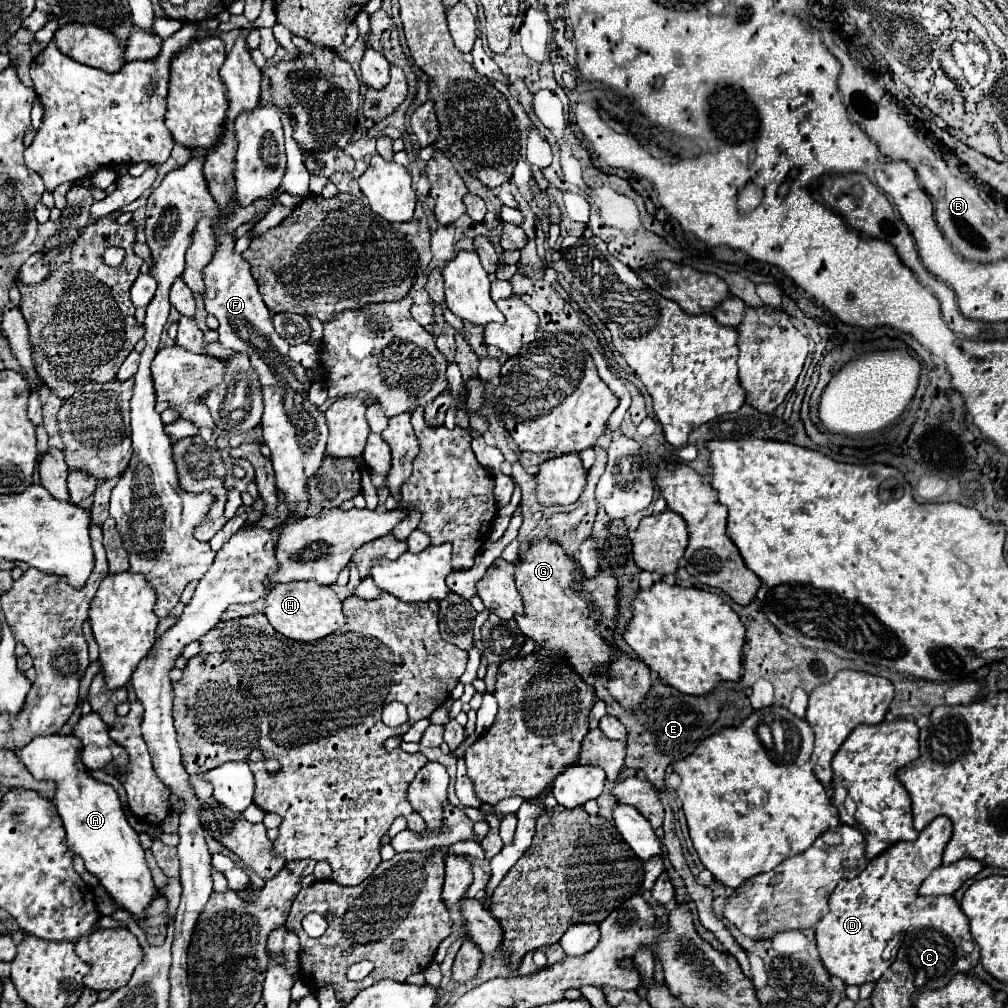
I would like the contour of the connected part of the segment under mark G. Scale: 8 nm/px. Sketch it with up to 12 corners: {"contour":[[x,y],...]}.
{"contour":[[557,541],[515,563],[521,633],[581,679],[609,673],[619,581]]}

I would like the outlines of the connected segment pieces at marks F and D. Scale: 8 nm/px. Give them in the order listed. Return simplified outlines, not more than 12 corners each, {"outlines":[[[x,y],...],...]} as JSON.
{"outlines":[[[213,231],[203,303],[259,373],[275,483],[307,509],[325,415],[271,325],[235,233]],[[951,821],[839,881],[815,927],[821,961],[857,987],[941,865]]]}

